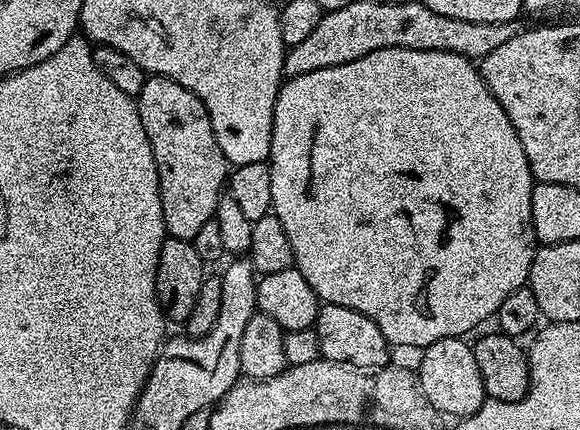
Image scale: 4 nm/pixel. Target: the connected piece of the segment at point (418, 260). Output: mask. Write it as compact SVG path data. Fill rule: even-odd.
M401 47L378 49L374 53L366 53L366 57L358 57L358 61L346 61L342 65L334 65L330 69L314 69L314 73L291 76L281 86L276 98L274 121L272 122L272 154L270 156L271 214L276 215L278 221L282 221L282 229L286 229L286 237L290 237L293 264L300 270L302 277L306 277L306 281L310 281L310 289L314 289L314 293L321 301L334 305L346 305L346 309L354 309L358 313L362 313L362 317L370 317L370 321L374 321L374 325L378 325L378 329L382 329L382 337L386 337L386 341L393 348L416 347L415 349L423 349L439 339L467 336L469 334L467 331L474 330L479 323L484 323L487 319L489 322L495 316L498 305L502 305L502 301L506 301L506 297L510 297L510 293L514 293L514 289L527 284L532 258L538 246L532 224L533 186L532 170L526 161L522 141L518 141L518 133L514 129L510 117L504 112L502 105L498 105L494 93L490 93L486 81L480 76L479 66L473 60L458 53L402 49Z

